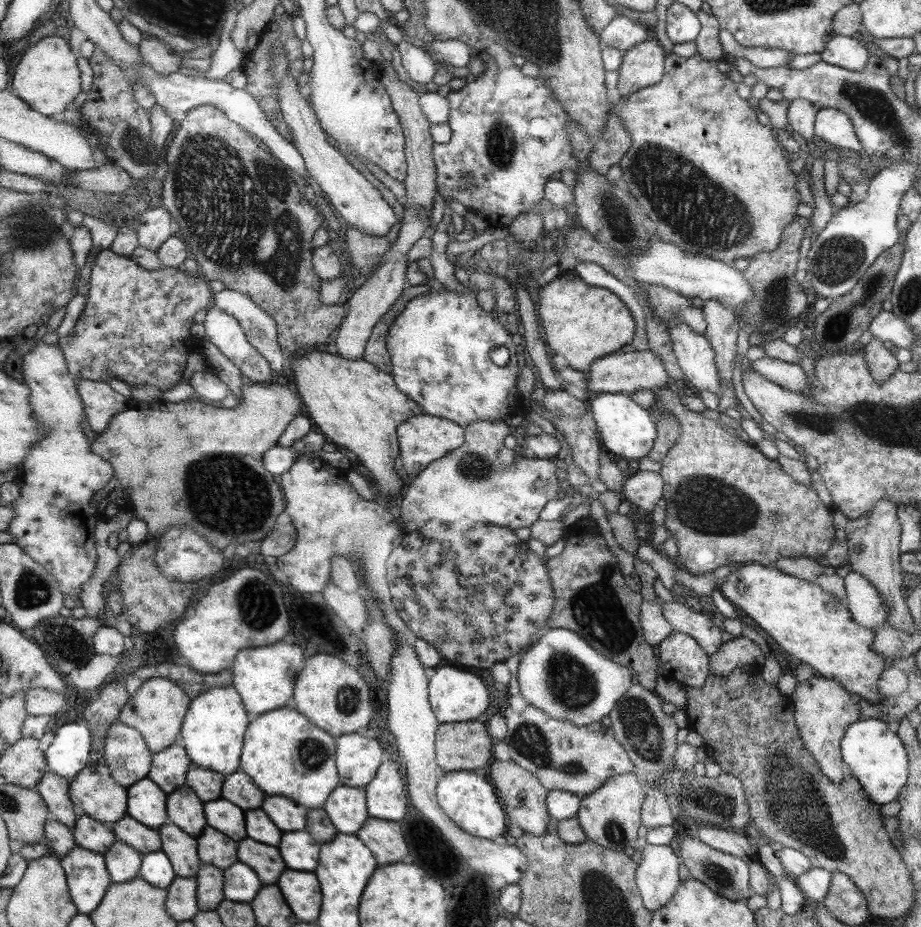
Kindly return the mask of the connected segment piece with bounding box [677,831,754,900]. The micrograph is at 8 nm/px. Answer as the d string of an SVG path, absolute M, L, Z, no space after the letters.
M691 831L683 834L678 839L680 849L680 862L689 870L688 878L703 881L709 888L720 893L727 900L747 899L754 892L749 886L749 875L747 874L747 862L739 860L728 853L722 853L716 849L709 848L698 839L691 839Z

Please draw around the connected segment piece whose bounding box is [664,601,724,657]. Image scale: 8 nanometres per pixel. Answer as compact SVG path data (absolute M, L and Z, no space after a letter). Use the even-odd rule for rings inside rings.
M665 601L664 616L673 630L690 636L709 657L713 656L724 644L721 632L709 618L675 601Z

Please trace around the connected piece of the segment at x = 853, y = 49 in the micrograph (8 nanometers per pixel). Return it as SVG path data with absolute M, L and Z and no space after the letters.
M835 35L825 43L820 60L845 70L859 72L868 59L867 51L854 37Z

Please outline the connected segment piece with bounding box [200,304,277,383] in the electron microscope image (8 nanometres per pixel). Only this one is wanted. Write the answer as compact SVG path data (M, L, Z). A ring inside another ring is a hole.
M215 304L206 309L200 333L209 338L208 341L218 348L221 355L225 356L248 382L267 383L277 376L254 350L237 320L219 310Z

